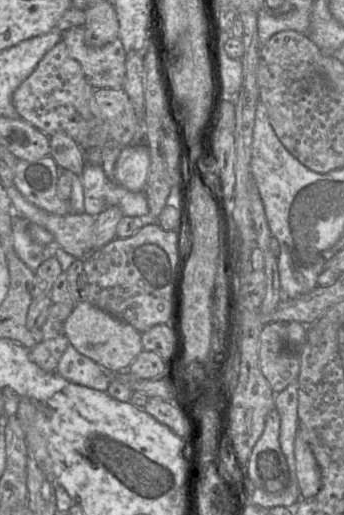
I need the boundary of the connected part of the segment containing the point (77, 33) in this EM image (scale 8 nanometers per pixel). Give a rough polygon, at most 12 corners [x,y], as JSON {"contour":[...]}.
{"contour":[[84,28],[63,33],[93,89],[123,89],[127,53],[120,39],[93,48]]}

